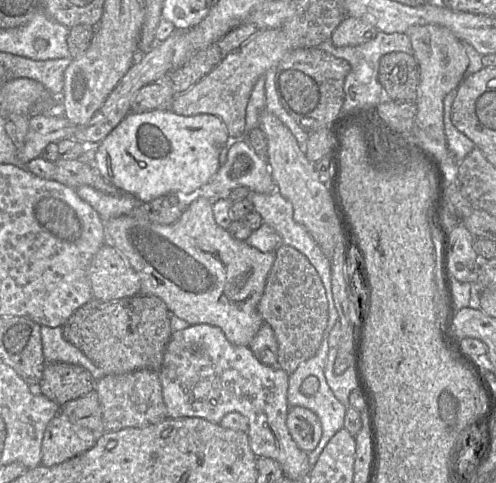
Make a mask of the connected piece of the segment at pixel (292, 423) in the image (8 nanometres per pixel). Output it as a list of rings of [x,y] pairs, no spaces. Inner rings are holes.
[[[305,407],[289,408],[287,427],[297,446],[307,453],[316,448],[322,436],[322,425],[318,416]]]

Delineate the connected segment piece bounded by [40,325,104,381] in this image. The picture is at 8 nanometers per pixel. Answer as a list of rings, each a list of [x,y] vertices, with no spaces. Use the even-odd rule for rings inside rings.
[[[41,325],[40,332],[45,365],[63,362],[82,366],[92,374],[96,381],[104,376],[101,369],[95,366],[78,348],[64,339],[61,326],[51,328]]]

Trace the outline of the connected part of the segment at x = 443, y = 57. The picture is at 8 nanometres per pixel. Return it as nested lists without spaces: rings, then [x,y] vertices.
[[[438,25],[412,26],[406,33],[411,42],[414,58],[420,68],[420,83],[416,100],[417,124],[432,139],[447,144],[443,125],[443,101],[445,96],[463,80],[469,59],[465,48],[458,38],[448,29]]]

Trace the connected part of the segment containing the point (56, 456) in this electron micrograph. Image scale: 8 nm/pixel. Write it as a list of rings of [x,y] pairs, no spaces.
[[[58,413],[47,425],[41,446],[41,465],[51,467],[76,457],[91,449],[99,435],[90,429],[79,427],[63,414]]]

